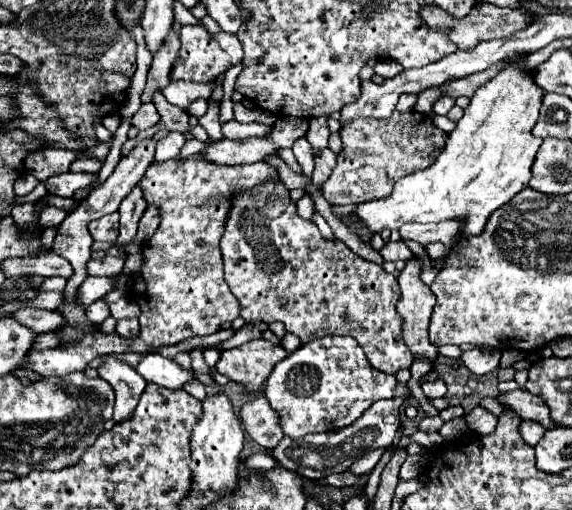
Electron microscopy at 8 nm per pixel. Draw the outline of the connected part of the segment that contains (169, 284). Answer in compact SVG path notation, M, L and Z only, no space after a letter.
M193 154L185 160L177 156L173 160L153 162L139 182L139 188L145 202L159 208L161 224L153 238L143 244L145 264L141 272L135 274L133 286L129 288L133 300L143 298L135 300L141 308L139 336L123 339L116 332L105 334L95 331L86 334L81 344L57 344L57 336L53 336L53 332L41 334L41 340L37 340L29 354L33 356L33 370L45 378L65 376L83 370L95 356L101 354L153 352L159 346L177 344L191 336L213 334L223 322L235 320L239 316L239 302L223 280L223 256L219 242L233 208L233 198L265 182L281 182L277 168L267 162L221 166L211 164L201 154Z

